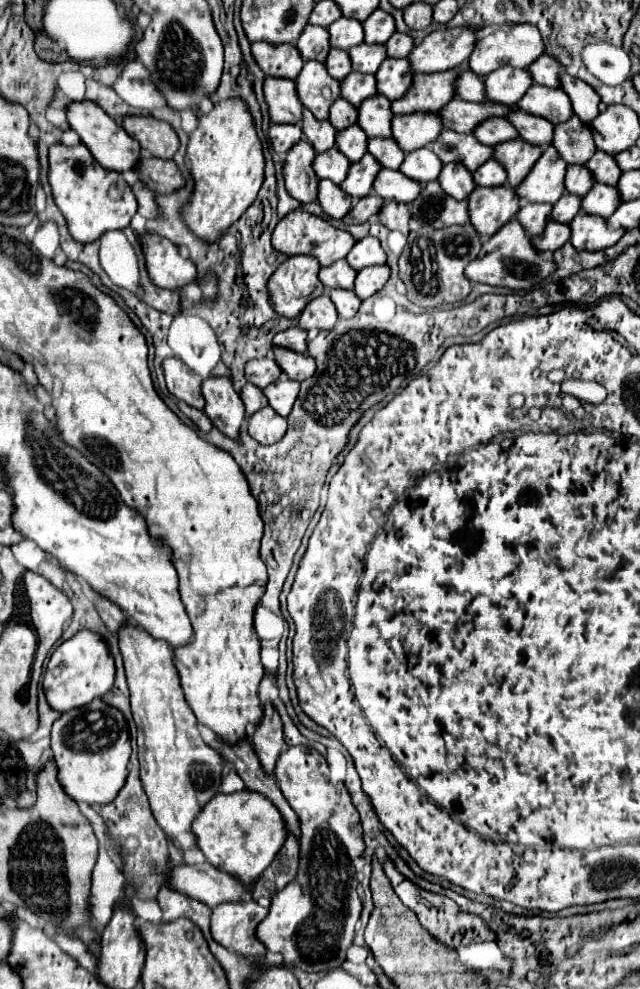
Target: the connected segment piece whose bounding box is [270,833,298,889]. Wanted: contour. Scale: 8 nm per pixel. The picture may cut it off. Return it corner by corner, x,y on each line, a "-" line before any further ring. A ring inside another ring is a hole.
288,833
280,853
274,857
270,867
276,875
278,889
282,889
286,883
290,883
296,875
296,869
298,869
298,839
292,839

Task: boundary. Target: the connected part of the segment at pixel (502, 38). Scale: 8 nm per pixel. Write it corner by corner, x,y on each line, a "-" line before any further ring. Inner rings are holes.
516,25
512,31
494,31
476,41
468,59
470,69
478,75
488,75
502,65
528,69
536,57
544,53
544,41
536,25

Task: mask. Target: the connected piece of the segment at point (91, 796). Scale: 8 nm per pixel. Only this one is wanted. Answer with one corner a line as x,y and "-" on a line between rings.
102,699
70,709
52,727
52,751
64,793
76,803
112,803
128,777
130,733
124,715

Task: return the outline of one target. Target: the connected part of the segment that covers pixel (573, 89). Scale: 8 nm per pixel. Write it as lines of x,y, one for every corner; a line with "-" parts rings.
568,73
560,75
562,79
562,89
568,93
574,113
584,121
592,121
592,117
596,117
596,113
600,113
598,105
600,105
600,95
584,81
570,77

